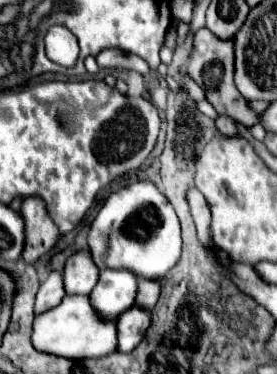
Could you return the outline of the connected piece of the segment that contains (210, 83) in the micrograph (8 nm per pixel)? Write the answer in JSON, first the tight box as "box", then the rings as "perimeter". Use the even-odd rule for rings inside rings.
{"box":[189,27,257,127],"perimeter":[[[207,27],[199,29],[195,33],[195,39],[193,39],[193,53],[189,59],[189,75],[193,77],[193,81],[197,85],[201,85],[205,89],[207,99],[217,109],[217,113],[227,115],[227,117],[243,123],[245,127],[251,127],[257,123],[257,113],[247,107],[247,101],[243,99],[243,95],[235,87],[235,81],[233,81],[233,75],[235,75],[233,47],[235,47],[233,39],[225,41],[225,39],[215,37]]]}

